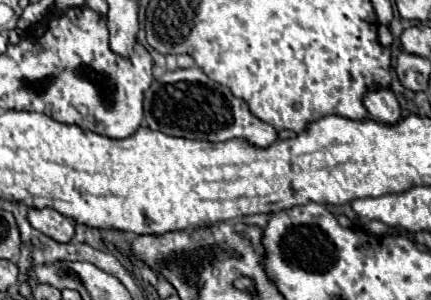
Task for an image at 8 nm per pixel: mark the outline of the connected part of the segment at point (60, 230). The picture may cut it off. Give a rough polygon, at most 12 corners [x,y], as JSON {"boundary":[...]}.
{"boundary":[[29,208],[27,220],[53,240],[67,242],[73,222],[53,208]]}

